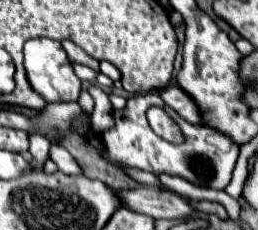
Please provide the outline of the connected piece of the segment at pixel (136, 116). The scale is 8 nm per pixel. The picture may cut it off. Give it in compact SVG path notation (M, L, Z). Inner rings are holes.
M135 94L127 100L127 106L123 110L115 110L115 128L101 134L105 148L107 148L105 152L107 160L115 164L127 164L133 168L141 168L153 174L167 172L173 176L183 176L189 182L223 190L231 180L231 172L239 158L239 146L215 128L209 128L205 124L203 126L187 124L187 120L183 120L173 110L169 110L169 114L181 126L185 134L185 144L165 142L147 124L145 112L149 106L163 106L163 98L159 94Z

